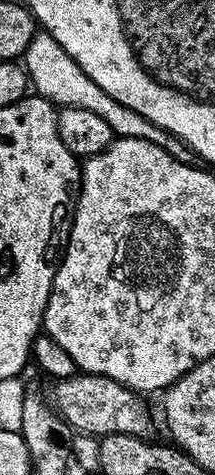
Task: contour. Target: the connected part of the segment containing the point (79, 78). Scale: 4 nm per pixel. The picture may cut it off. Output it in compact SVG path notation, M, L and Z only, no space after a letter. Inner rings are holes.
M37 30L24 52L22 63L28 73L29 82L33 90L41 97L46 98L60 107L82 107L83 110L93 111L96 115L101 115L106 119L117 138L142 138L144 141L152 142L156 146L162 147L168 154L174 155L179 162L187 165L195 164L197 160L196 153L186 142L178 139L172 132L150 123L136 111L132 111L124 104L118 103L104 91L84 71L78 63L66 53L65 48L53 36L44 30Z

